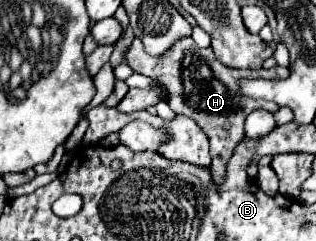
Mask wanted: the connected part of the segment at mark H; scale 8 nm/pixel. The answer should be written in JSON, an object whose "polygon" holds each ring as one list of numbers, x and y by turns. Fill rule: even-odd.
{"polygon":[[190,36,176,40,164,54,150,56,144,50,144,44,134,38,128,50,128,64,134,72,142,72,148,76,156,76,168,90,168,106,176,114,184,114,192,118,210,140,210,156,212,156,212,174,216,182,220,182,220,174,224,174,226,162,232,156,236,142,244,138,244,120,256,108,266,108,276,112,278,106,274,102,246,102,236,94,236,78,286,78,288,68,274,66,270,70,240,70,222,66,212,48,198,48]]}

